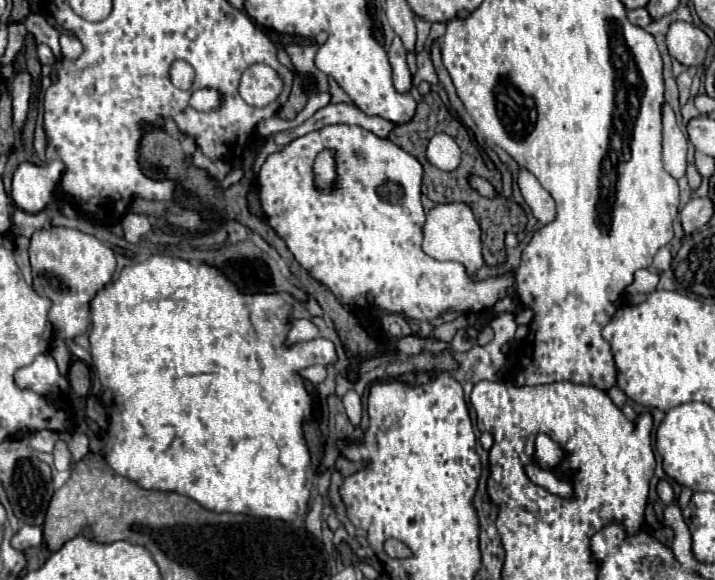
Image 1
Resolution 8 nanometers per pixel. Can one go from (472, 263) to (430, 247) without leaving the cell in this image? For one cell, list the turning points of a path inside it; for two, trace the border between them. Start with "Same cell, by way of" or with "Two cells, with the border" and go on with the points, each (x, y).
Same cell, by way of (451, 252)

